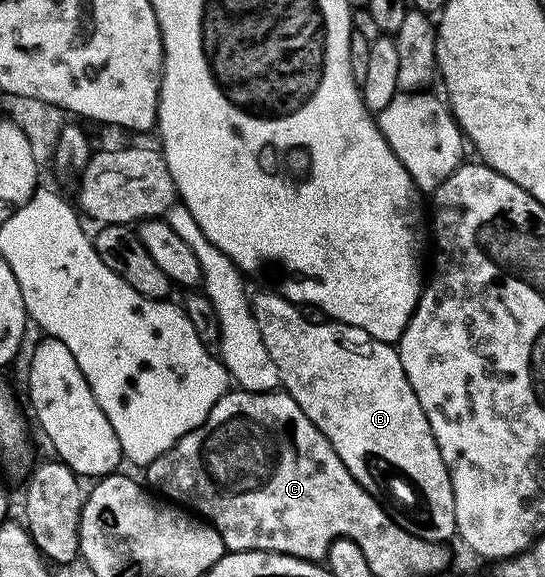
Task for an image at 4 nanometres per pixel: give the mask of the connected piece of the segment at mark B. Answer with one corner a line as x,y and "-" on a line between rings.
277,292
271,294
254,294
252,298
254,315
256,322
260,324
260,336
264,336
264,348
268,348
268,356
272,356
272,361
276,363
276,372
281,389
300,404
304,416
320,428
322,435
330,441
336,456
344,460
344,468
352,472
352,476
363,486
367,492
376,499
380,505
392,516
400,528
412,532
412,536
420,536
420,540
432,540
433,542
449,543
450,537
453,539
458,533
456,524
456,500
454,499
454,489
448,468
440,456
440,448
436,444
436,436
432,436
432,424
428,424
428,416
424,416
424,408
420,408
420,400
416,400
416,392
412,392
412,384
408,384
408,376
404,376
404,364
400,364
400,356
397,349
389,342
381,342
375,338
370,338
368,332
364,332
355,326
345,326
343,322
325,320
322,324
312,324
309,317
295,303
283,298

